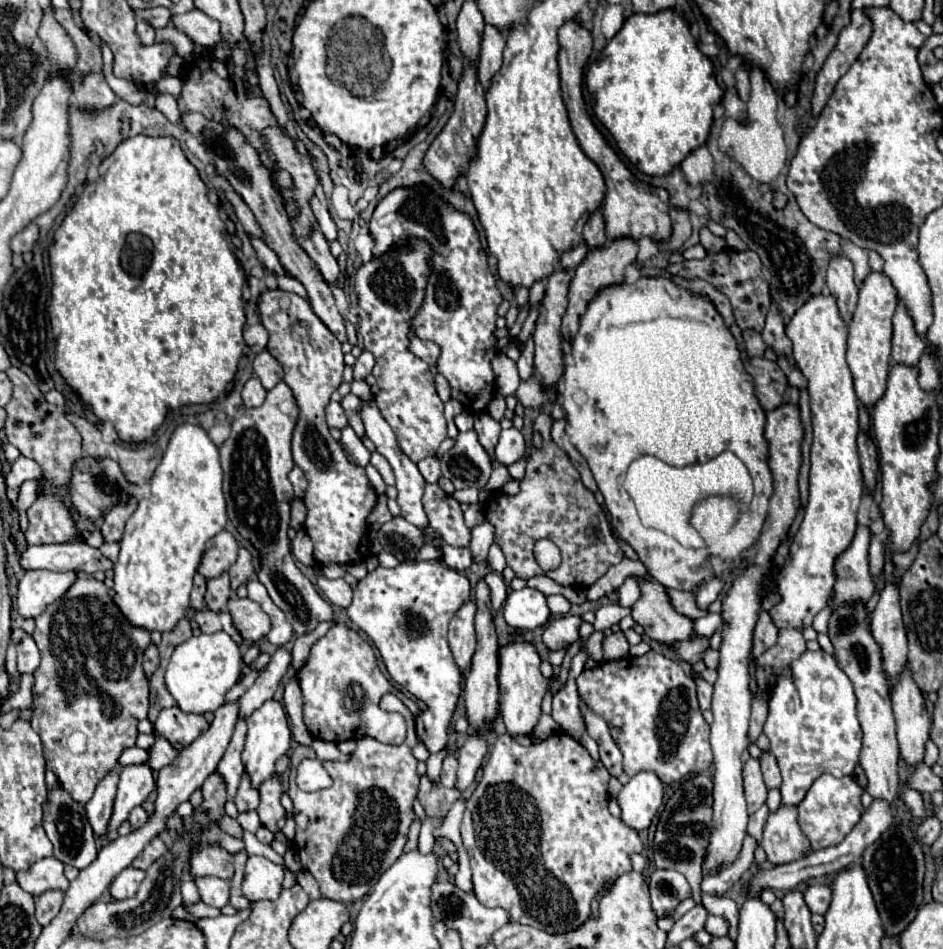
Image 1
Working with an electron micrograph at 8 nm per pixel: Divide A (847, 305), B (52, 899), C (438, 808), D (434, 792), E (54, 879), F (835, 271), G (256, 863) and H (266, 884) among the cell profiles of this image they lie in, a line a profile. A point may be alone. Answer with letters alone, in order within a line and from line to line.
A F
B
C D
E
G H

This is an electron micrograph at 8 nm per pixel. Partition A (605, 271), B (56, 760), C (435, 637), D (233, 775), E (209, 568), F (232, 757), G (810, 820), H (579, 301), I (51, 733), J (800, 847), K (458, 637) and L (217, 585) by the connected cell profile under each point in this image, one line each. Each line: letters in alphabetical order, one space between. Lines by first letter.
A H
B I
C
D F
E
G
J
K
L

